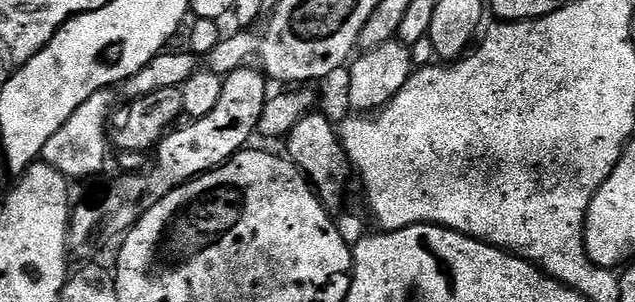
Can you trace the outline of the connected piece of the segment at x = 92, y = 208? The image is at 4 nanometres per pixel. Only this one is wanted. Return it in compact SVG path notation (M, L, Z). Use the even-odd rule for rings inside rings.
M250 65L235 69L221 80L223 93L215 109L207 117L186 122L186 127L178 126L157 144L155 166L148 172L145 183L144 174L122 174L110 187L101 187L90 193L86 199L76 200L69 220L70 252L81 261L89 261L100 247L108 245L112 239L120 240L139 220L153 208L158 196L166 195L174 187L180 187L199 175L222 167L225 162L239 151L250 146L249 138L257 135L259 117L263 114L263 105L267 98L267 76L264 71ZM178 130L178 131L177 131ZM157 165L157 168L156 168ZM145 187L153 195L145 195Z

